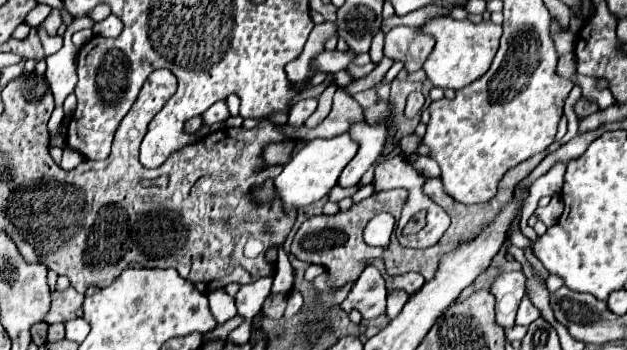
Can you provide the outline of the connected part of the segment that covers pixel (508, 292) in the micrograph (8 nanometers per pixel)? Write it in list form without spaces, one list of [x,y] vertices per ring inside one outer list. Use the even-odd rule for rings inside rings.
[[[523,272],[501,274],[497,282],[491,286],[491,292],[497,298],[495,306],[497,324],[501,324],[503,328],[513,328],[519,300],[525,294],[525,274]]]

